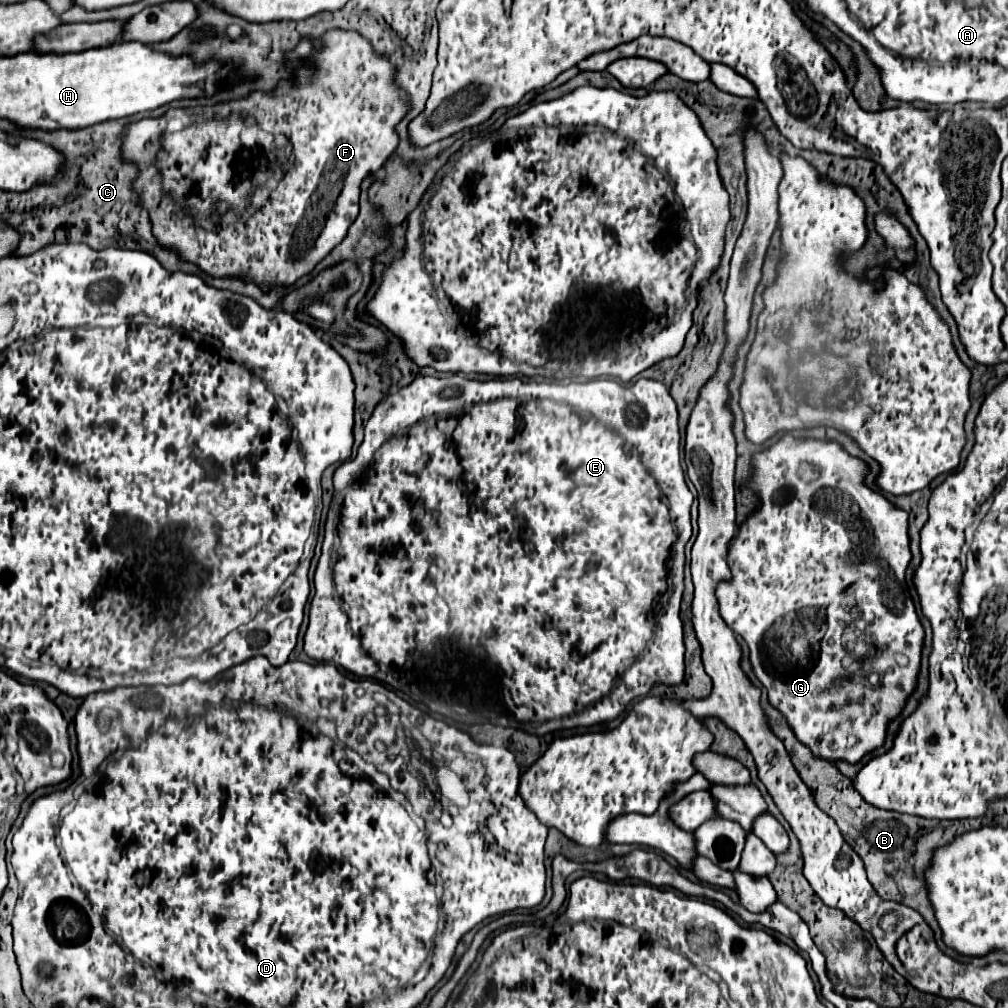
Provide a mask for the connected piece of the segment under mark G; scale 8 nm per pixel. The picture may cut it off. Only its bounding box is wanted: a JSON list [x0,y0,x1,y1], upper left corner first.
[715,435,923,763]

